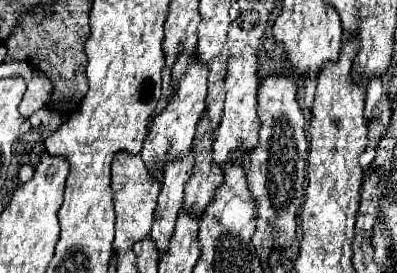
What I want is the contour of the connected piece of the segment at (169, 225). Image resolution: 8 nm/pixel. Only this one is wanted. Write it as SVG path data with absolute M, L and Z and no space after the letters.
M189 153L185 159L165 163L165 175L155 209L155 221L149 233L149 239L155 243L159 251L159 257L165 253L165 247L169 247L169 239L175 231L175 221L183 203L183 187L191 175L191 169L193 169L193 153Z

